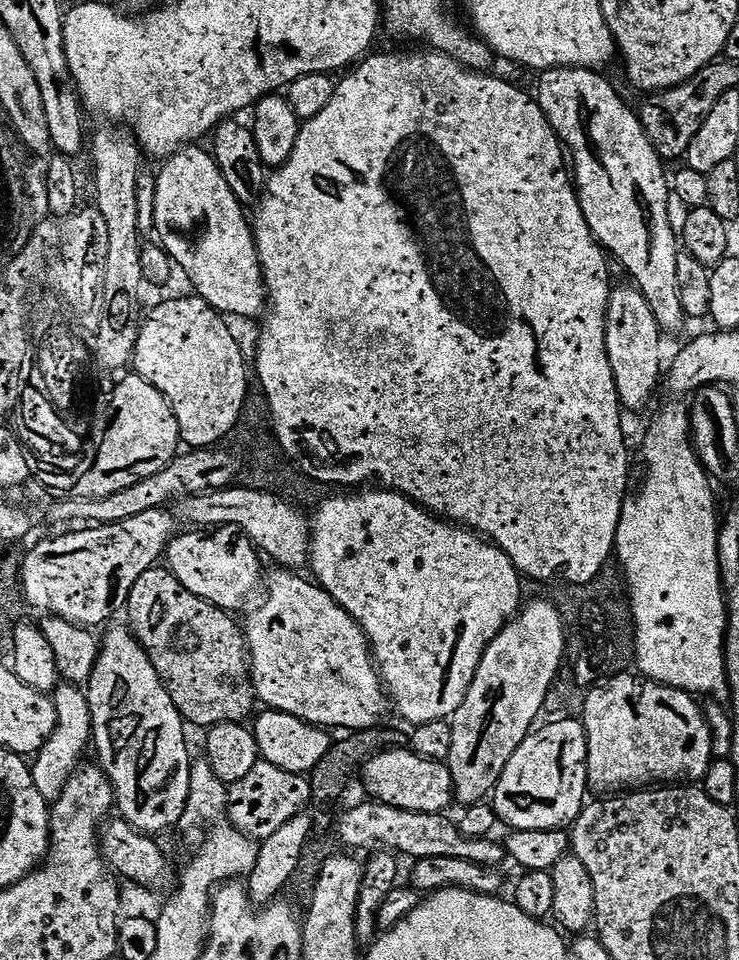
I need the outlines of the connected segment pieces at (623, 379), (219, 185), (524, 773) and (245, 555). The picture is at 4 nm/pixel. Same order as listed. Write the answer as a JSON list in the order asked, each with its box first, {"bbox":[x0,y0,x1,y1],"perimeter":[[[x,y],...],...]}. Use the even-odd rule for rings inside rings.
[{"bbox":[604,286,662,409],"perimeter":[[[635,286],[613,287],[608,293],[608,314],[604,345],[608,351],[608,361],[616,379],[616,392],[625,409],[640,408],[652,396],[656,379],[660,376],[660,335],[662,329],[657,324],[643,292]]]},{"bbox":[152,151,266,317],"perimeter":[[[200,151],[188,152],[188,156],[180,156],[168,172],[158,172],[155,179],[152,216],[156,219],[157,230],[165,232],[164,251],[179,267],[181,264],[188,271],[196,287],[193,289],[213,308],[240,316],[259,317],[259,312],[263,313],[266,308],[262,256],[254,239],[254,228],[244,217],[245,205],[230,190],[213,153],[208,151],[205,156],[200,156]],[[200,220],[204,220],[204,229],[199,236],[192,231],[199,226]]]},{"bbox":[494,719,588,832],"perimeter":[[[574,719],[571,723],[557,724],[554,728],[545,728],[544,732],[540,732],[538,736],[528,738],[528,742],[519,741],[511,749],[511,754],[515,759],[510,760],[512,767],[508,768],[508,780],[504,780],[505,784],[495,781],[494,807],[496,815],[501,821],[504,820],[509,824],[509,829],[529,832],[530,830],[553,830],[559,829],[561,826],[567,825],[569,822],[575,821],[580,815],[580,809],[586,803],[584,797],[584,784],[588,780],[588,740],[584,737],[584,726],[579,719]]]},{"bbox":[167,526,261,608],"perimeter":[[[220,526],[215,530],[200,530],[200,533],[192,532],[181,540],[174,540],[167,545],[168,556],[172,559],[170,571],[180,585],[184,587],[188,584],[185,592],[196,588],[196,593],[204,592],[201,600],[212,596],[212,601],[220,600],[221,608],[223,604],[236,604],[236,600],[247,601],[251,592],[259,586],[261,553],[255,544],[248,548],[252,540],[239,527]]]}]

